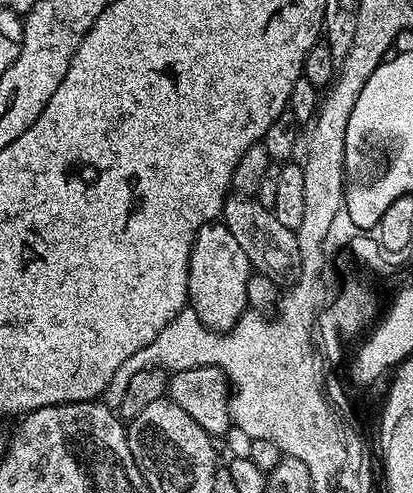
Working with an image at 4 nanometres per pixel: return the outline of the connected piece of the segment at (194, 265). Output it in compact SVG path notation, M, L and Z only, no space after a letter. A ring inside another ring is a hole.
M223 222L205 224L197 232L195 242L191 246L191 258L189 259L189 299L188 307L195 310L206 328L213 332L230 332L239 322L239 318L249 308L247 298L247 282L251 275L249 259L247 254L243 254L243 249L239 247L239 242L231 230Z

